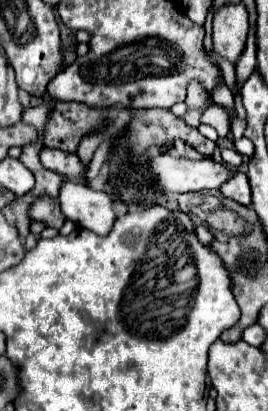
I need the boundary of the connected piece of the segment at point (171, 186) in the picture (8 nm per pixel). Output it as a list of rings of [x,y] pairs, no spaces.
[[[160,154],[150,160],[150,168],[156,174],[156,182],[162,186],[162,192],[196,192],[196,190],[220,190],[220,186],[230,180],[230,174],[234,170],[228,170],[224,164],[214,162],[212,158],[206,160],[186,160],[186,158],[174,158],[170,154]]]

